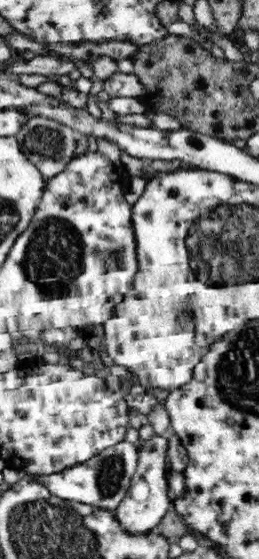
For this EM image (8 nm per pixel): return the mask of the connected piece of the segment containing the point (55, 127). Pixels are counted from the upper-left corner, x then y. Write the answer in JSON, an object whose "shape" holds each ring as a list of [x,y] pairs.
{"shape":[[[29,116],[16,135],[16,140],[19,142],[21,151],[40,169],[48,182],[52,177],[59,175],[75,157],[77,140],[80,136],[76,130],[58,121],[43,116]]]}

